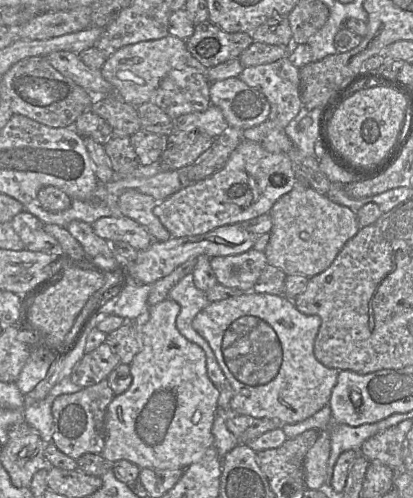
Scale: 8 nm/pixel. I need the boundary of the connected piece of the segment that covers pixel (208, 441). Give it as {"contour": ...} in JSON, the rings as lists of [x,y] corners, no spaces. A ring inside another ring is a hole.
{"contour":[[[165,299],[160,303],[148,309],[147,314],[140,322],[140,330],[142,334],[142,348],[136,354],[130,363],[130,373],[132,383],[130,387],[122,394],[114,396],[109,403],[105,415],[105,446],[102,456],[110,464],[119,460],[128,460],[136,464],[139,468],[152,469],[182,469],[185,470],[192,463],[199,460],[205,452],[214,445],[214,436],[212,427],[217,412],[219,391],[211,382],[207,374],[206,355],[205,352],[197,344],[185,338],[176,327],[176,318],[180,312],[180,305],[172,299]]]}

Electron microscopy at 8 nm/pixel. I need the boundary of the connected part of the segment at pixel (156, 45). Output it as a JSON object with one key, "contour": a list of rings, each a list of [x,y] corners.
{"contour":[[[167,35],[157,40],[141,41],[123,46],[105,60],[102,76],[114,90],[114,95],[135,107],[150,102],[162,79],[173,69],[187,66],[188,50],[185,40]]]}

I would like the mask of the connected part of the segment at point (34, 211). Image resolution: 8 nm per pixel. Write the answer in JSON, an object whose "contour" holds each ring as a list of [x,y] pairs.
{"contour":[[[98,183],[97,195],[89,200],[71,200],[68,209],[59,212],[50,212],[43,209],[34,199],[24,205],[24,210],[38,218],[43,224],[56,224],[66,227],[73,220],[80,220],[88,224],[94,223],[101,217],[117,215],[117,198],[113,198],[105,192],[105,186]]]}

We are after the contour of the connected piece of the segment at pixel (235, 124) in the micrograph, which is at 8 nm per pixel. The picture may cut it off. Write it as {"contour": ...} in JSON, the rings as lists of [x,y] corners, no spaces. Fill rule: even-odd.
{"contour":[[[238,77],[209,84],[210,105],[218,107],[229,127],[241,130],[268,119],[270,104],[263,94]]]}

